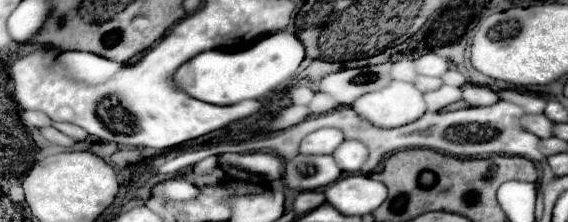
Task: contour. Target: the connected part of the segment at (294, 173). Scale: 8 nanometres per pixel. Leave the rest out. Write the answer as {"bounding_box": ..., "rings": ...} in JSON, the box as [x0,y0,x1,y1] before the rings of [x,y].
{"bounding_box":[285,155,341,191],"rings":[[[297,155],[287,161],[285,185],[295,191],[313,191],[331,185],[341,175],[333,155]]]}

